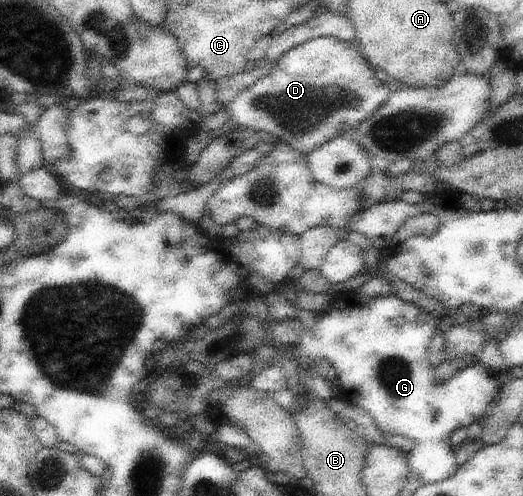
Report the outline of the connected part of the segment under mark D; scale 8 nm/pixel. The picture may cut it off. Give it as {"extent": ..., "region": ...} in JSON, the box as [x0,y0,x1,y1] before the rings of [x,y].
{"extent":[224,37,391,155],"region":[[[319,37],[288,50],[277,61],[270,74],[241,91],[224,108],[228,113],[228,120],[240,128],[266,131],[295,150],[308,155],[335,137],[353,132],[388,101],[391,91],[384,82],[376,78],[376,71],[356,42],[344,41],[337,37]]]}

